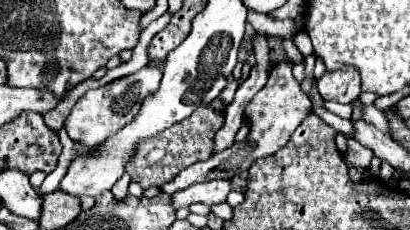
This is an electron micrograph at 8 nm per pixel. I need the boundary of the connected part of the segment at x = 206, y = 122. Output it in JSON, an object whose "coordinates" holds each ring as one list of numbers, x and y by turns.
{"coordinates":[[204,105,204,107,196,109,188,119,184,119,184,121,172,125,172,129,166,129,164,133,160,133,160,137,154,137,152,141,144,141,144,145,140,145,134,161,130,161,126,165,126,171,130,173,132,181,140,183,142,189,160,187,160,185,172,181,178,175,178,171,182,171,184,167,192,165,196,161,210,159,214,155,214,133,222,125,224,125,224,113]]}

